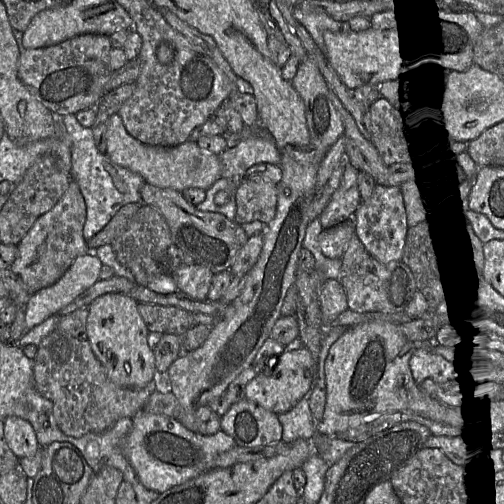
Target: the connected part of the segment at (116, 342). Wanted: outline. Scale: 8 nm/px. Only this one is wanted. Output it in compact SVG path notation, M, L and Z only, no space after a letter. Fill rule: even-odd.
M120 293L97 297L88 306L86 329L92 351L112 383L119 387L142 388L153 380L155 356L148 343L149 330L138 311L136 300Z

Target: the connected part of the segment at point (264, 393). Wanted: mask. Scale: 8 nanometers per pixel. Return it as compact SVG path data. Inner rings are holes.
M302 345L286 348L280 355L271 374L258 373L246 385L246 398L277 415L290 411L312 387L316 360Z

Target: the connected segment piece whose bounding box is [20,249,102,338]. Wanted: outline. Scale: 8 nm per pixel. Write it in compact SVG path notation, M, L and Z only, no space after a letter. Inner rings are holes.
M88 249L73 261L57 282L32 294L24 306L25 320L20 338L45 319L58 314L95 284L100 279L101 268L100 259Z

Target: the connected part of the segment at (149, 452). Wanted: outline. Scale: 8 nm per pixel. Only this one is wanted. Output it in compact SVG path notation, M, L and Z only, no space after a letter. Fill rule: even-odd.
M142 409L132 417L132 428L125 439L125 454L139 481L147 489L163 493L176 485L183 484L214 469L215 459L235 446L237 444L234 439L222 430L212 435L200 435L188 430L174 418L149 413Z

